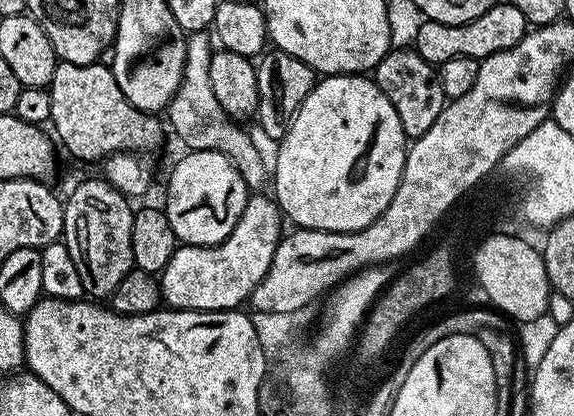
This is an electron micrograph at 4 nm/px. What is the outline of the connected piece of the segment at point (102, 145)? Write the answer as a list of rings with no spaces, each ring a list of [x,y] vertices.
[[[63,61],[56,67],[48,88],[52,99],[49,124],[54,125],[56,137],[58,132],[60,145],[62,140],[63,147],[82,161],[98,163],[111,153],[146,155],[162,141],[159,118],[132,107],[124,99],[124,91],[120,91],[109,64],[77,65]]]

